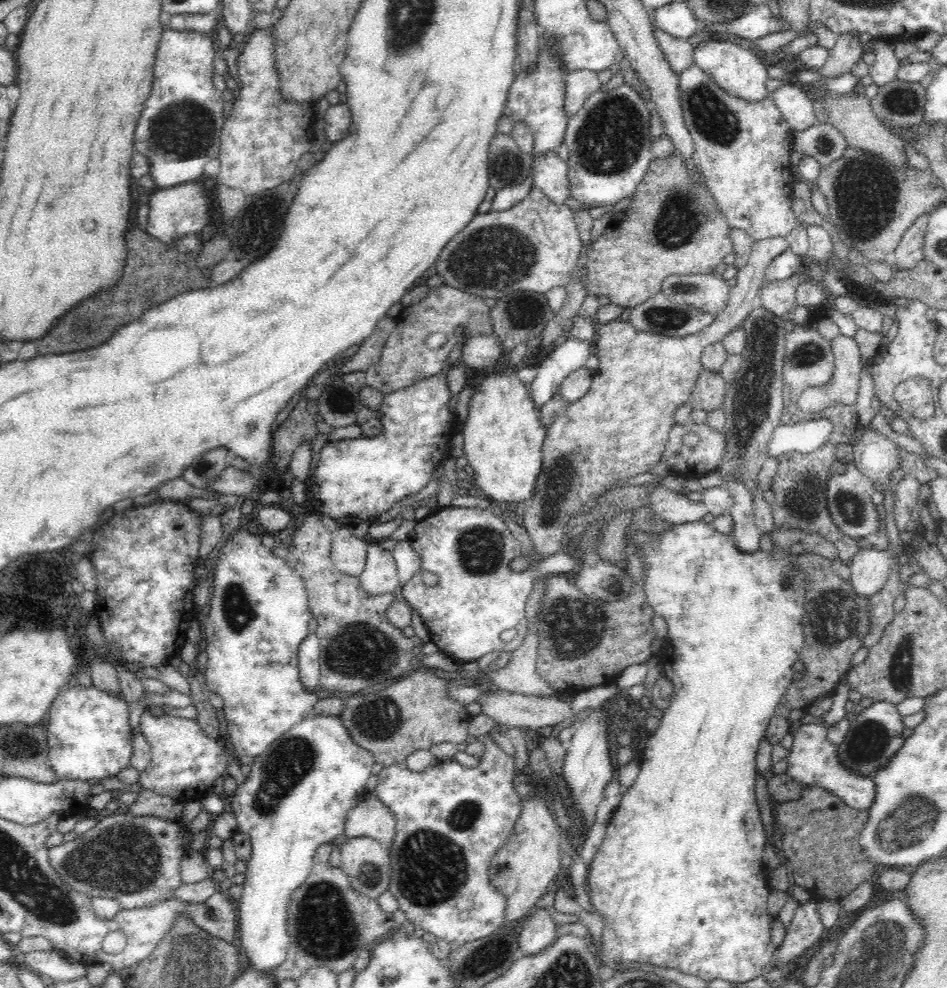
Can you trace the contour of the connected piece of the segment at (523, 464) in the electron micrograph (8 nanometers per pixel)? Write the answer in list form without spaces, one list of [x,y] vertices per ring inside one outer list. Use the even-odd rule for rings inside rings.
[[[498,370],[474,386],[462,432],[464,457],[473,468],[474,482],[490,502],[505,508],[521,506],[534,495],[547,433],[547,428],[540,422],[538,408],[517,373]]]

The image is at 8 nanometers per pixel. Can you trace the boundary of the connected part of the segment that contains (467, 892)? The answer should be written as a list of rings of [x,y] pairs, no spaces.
[[[486,740],[486,752],[483,752],[484,760],[479,762],[478,768],[464,768],[456,760],[442,760],[436,766],[428,768],[422,774],[410,772],[406,763],[398,763],[384,767],[377,775],[379,776],[378,785],[374,795],[392,810],[396,820],[396,831],[393,836],[393,846],[390,849],[391,881],[389,882],[390,892],[397,898],[399,908],[405,912],[407,923],[412,923],[414,927],[424,930],[425,933],[434,935],[441,942],[446,941],[454,945],[466,945],[474,940],[482,939],[499,932],[501,927],[506,925],[504,920],[505,898],[500,891],[493,890],[489,886],[488,870],[492,858],[496,852],[507,843],[507,838],[511,836],[520,816],[523,815],[524,801],[516,794],[512,786],[512,776],[515,775],[514,756],[506,754],[494,740]]]

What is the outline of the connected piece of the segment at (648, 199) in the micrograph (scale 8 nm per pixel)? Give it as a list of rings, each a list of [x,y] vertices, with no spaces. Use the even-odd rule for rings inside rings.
[[[676,150],[670,157],[656,157],[638,183],[628,207],[616,214],[602,235],[591,244],[587,252],[586,264],[587,294],[594,296],[602,294],[608,296],[611,304],[632,309],[654,294],[660,293],[664,278],[668,276],[692,273],[713,274],[724,257],[733,252],[731,229],[720,210],[717,210],[716,199],[708,190],[700,168],[696,176],[689,178],[684,159]]]

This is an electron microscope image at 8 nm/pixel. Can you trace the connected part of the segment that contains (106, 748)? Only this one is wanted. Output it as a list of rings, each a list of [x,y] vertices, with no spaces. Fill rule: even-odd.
[[[70,686],[53,698],[46,728],[47,766],[56,779],[99,782],[129,765],[132,728],[122,694],[108,694],[95,686]]]

